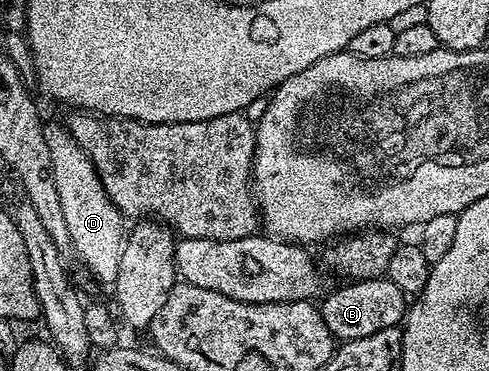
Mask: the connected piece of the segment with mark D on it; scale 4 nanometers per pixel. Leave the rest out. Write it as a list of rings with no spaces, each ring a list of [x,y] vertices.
[[[47,121],[43,124],[45,141],[50,153],[50,169],[55,181],[55,188],[59,195],[59,201],[63,209],[63,216],[71,235],[74,252],[84,259],[88,269],[101,281],[107,285],[114,284],[117,277],[117,271],[120,269],[121,253],[123,252],[123,240],[125,238],[124,216],[116,209],[108,194],[105,193],[103,182],[100,181],[96,167],[93,165],[90,157],[85,154],[76,143],[76,139],[66,129],[64,124],[57,121]]]

